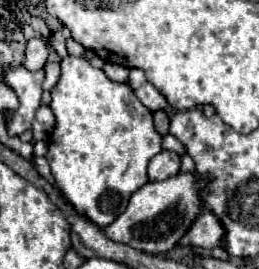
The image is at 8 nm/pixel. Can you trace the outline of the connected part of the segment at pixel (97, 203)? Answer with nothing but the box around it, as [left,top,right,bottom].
[46,56,162,228]

